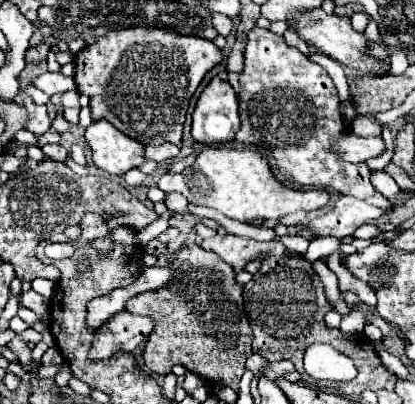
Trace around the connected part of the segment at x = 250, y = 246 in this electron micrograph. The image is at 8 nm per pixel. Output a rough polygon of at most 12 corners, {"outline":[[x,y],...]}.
{"outline":[[236,235],[204,239],[234,271],[260,255],[284,255],[280,241]]}

